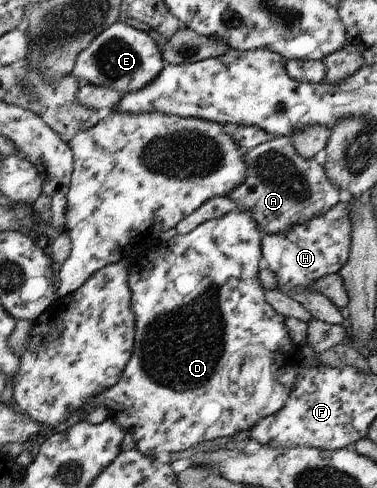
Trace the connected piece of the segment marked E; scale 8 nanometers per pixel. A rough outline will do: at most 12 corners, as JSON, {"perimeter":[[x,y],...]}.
{"perimeter":[[119,21],[78,54],[71,74],[123,96],[154,83],[163,58]]}

